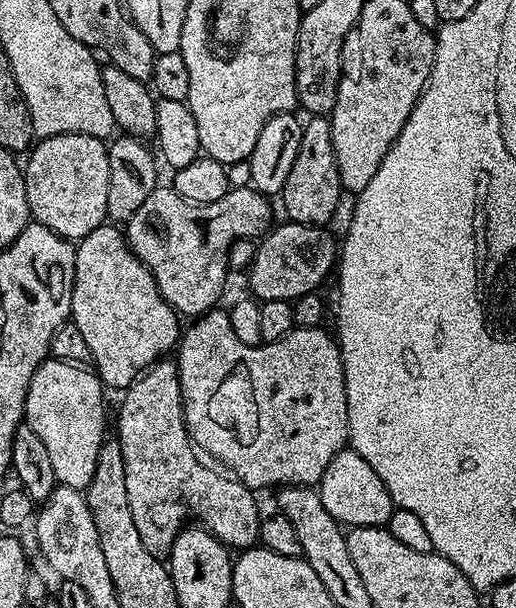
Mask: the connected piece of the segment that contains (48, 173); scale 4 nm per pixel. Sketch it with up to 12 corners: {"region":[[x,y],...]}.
{"region":[[44,137],[23,169],[31,216],[78,243],[108,220],[108,142]]}

